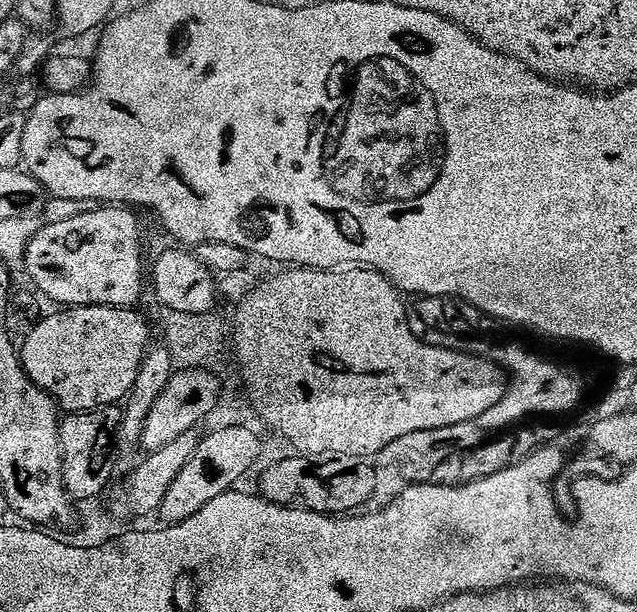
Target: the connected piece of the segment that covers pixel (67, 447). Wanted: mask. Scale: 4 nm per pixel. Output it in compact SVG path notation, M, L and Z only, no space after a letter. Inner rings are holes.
M110 406L86 412L70 412L62 419L63 482L74 501L93 500L96 496L106 495L110 487L109 479L113 476L113 458L115 459L117 431L120 428L121 418L122 409Z

